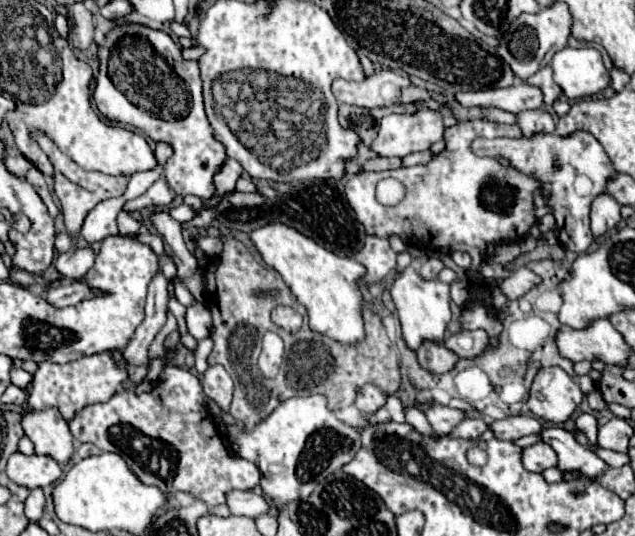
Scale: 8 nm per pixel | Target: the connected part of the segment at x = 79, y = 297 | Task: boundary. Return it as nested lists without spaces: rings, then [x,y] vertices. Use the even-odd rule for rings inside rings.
[[[73,281],[69,285],[57,285],[49,287],[45,291],[45,299],[53,303],[55,307],[67,307],[67,305],[77,305],[89,297],[101,297],[105,295],[101,289],[89,287],[85,281]]]

